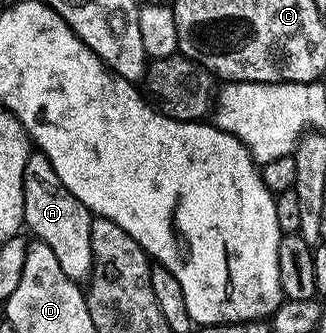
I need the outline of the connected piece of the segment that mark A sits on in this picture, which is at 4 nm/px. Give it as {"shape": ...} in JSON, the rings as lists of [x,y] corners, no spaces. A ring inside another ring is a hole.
{"shape":[[[32,153],[23,170],[23,221],[26,230],[31,230],[38,242],[49,245],[57,257],[57,265],[61,265],[61,273],[74,281],[83,281],[91,273],[91,220],[90,209],[81,205],[69,189],[61,185],[57,173],[53,173],[53,165],[43,155]]]}

